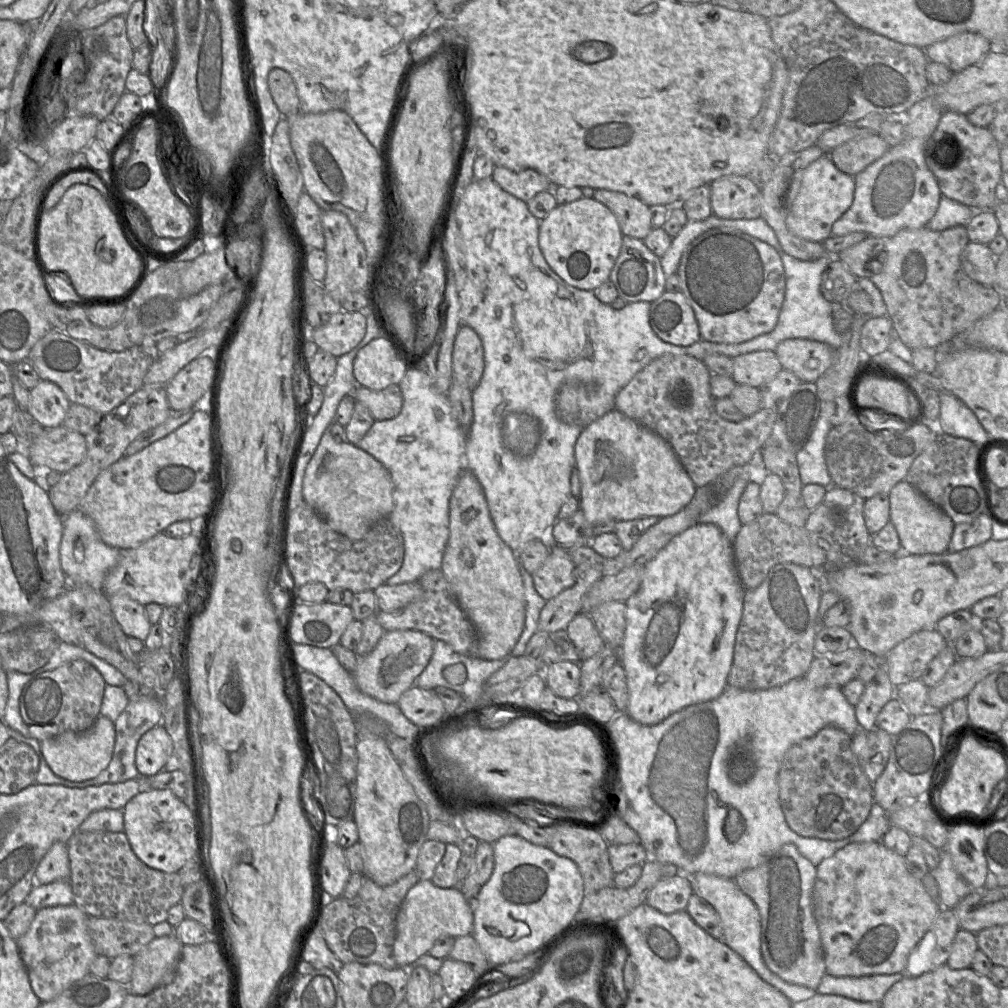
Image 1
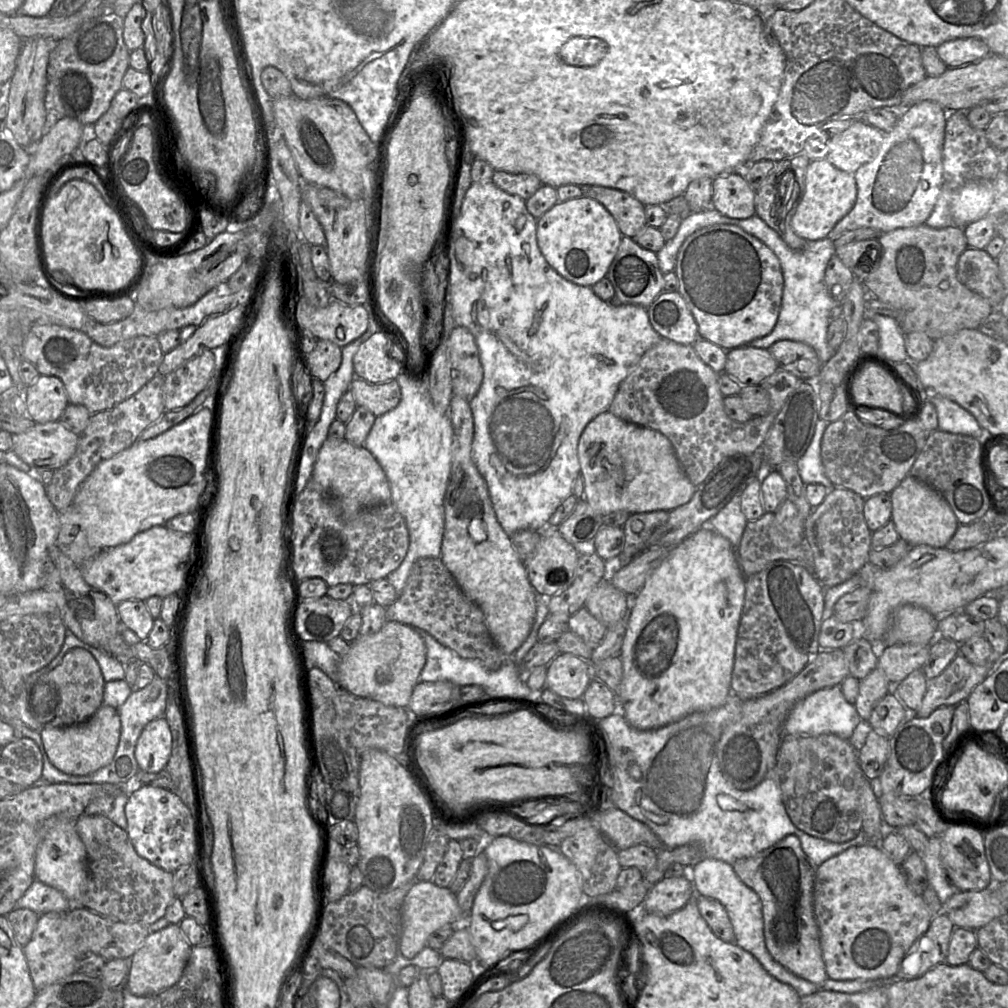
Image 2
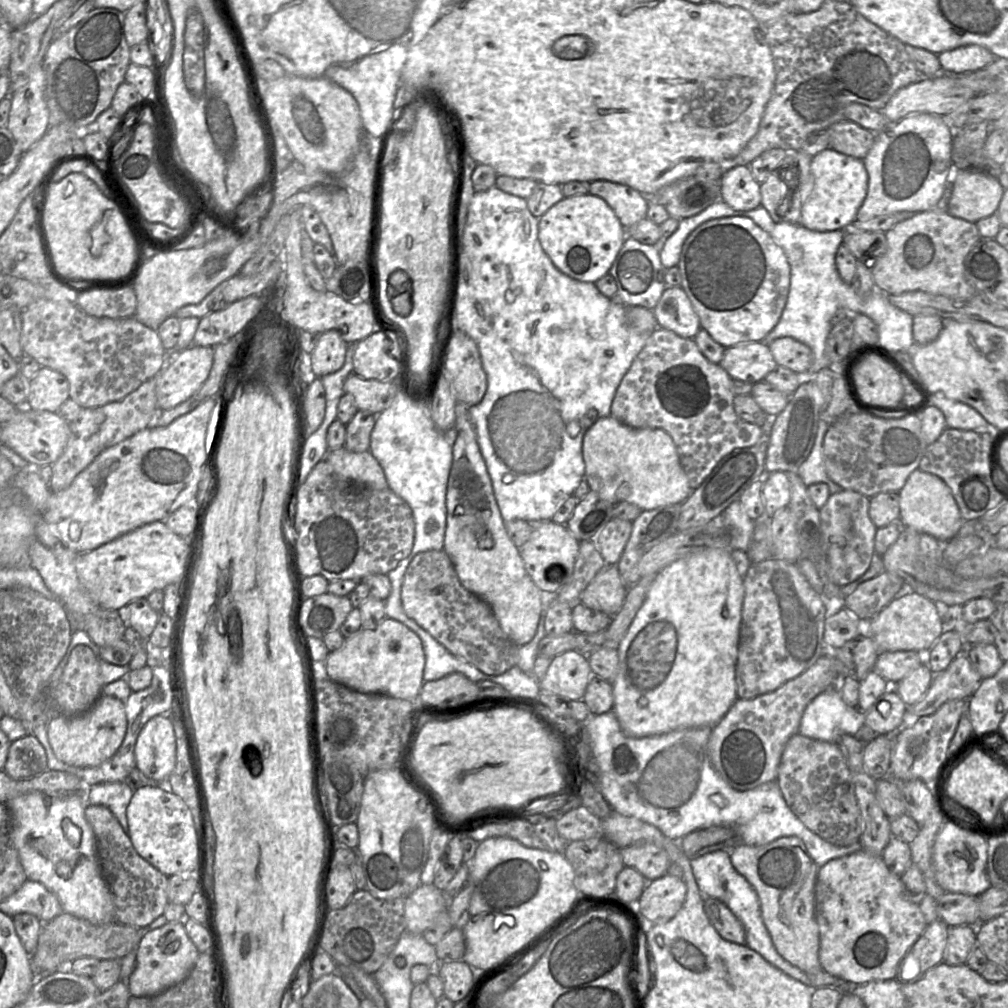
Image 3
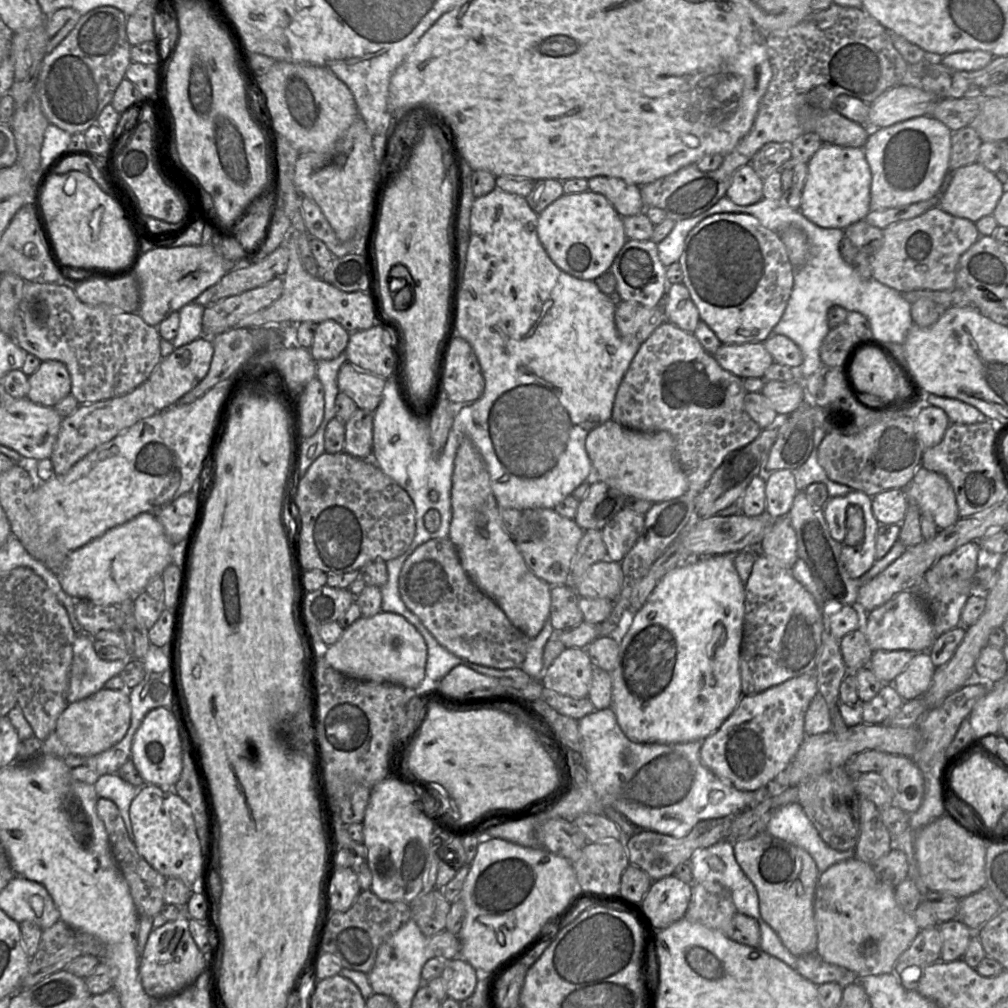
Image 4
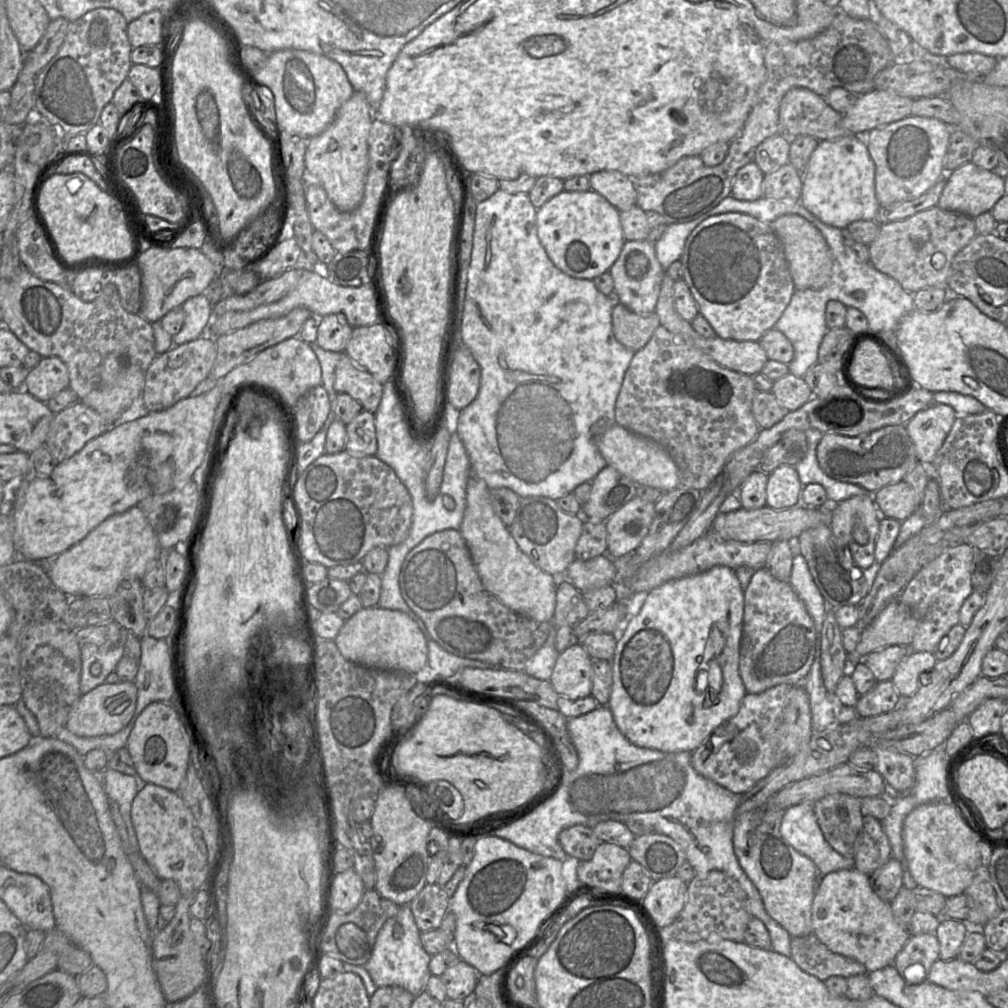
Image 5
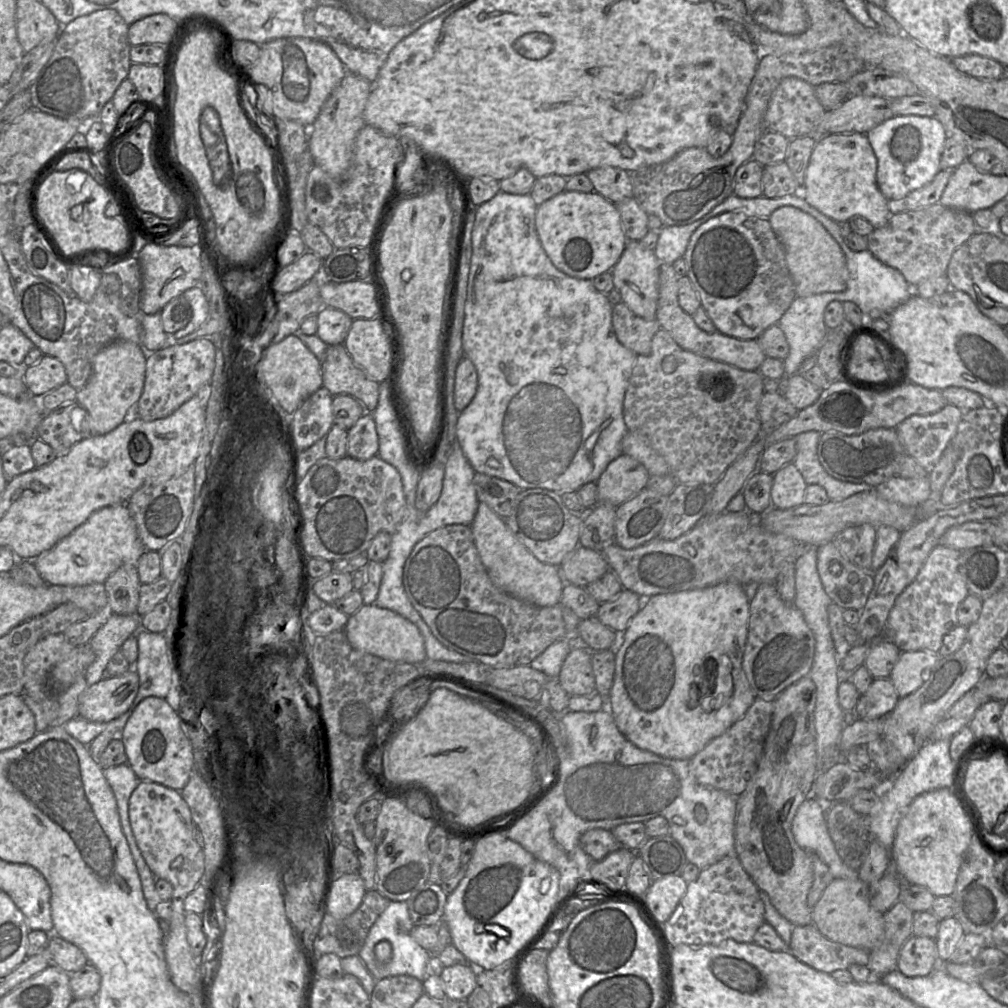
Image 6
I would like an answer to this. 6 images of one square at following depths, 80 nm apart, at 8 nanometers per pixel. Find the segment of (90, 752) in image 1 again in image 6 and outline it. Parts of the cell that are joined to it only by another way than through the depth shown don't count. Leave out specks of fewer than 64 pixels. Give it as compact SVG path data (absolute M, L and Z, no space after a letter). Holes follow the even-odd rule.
M136 671L102 679L88 686L80 695L77 715L93 722L110 722L131 707L138 689Z

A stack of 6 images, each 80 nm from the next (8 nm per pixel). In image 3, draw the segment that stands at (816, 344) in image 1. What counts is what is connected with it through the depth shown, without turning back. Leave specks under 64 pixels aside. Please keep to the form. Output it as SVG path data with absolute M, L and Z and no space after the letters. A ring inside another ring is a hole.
M792 337L777 338L768 346L778 366L808 376L813 363L813 353L809 346Z

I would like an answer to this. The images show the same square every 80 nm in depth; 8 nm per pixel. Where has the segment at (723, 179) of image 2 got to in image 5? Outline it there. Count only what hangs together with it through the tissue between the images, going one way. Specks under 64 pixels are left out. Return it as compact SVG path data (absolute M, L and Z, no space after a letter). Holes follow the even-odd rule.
M754 161L749 162L737 171L730 195L742 201L755 201L763 197L764 175Z

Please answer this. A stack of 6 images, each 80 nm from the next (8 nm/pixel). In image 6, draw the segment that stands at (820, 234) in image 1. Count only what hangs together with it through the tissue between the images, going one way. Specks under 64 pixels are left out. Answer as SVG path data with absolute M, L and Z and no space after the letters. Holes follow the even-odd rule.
M842 133L817 137L805 173L800 193L809 205L836 222L849 221L854 216L865 218L875 228L887 224L891 217L888 202L877 186L877 158L866 134Z

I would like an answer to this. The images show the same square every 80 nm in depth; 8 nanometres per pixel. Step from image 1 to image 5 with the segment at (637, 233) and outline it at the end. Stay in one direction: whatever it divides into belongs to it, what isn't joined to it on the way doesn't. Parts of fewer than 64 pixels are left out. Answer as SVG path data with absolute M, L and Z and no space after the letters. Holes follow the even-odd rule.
M599 171L589 175L590 189L602 195L619 212L637 203L635 186L628 176L618 171Z

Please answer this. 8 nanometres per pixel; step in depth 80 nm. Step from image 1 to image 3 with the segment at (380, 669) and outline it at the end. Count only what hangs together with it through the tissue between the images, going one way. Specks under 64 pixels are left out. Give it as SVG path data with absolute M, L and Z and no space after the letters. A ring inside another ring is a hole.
M386 617L374 630L360 629L325 661L329 679L361 693L415 700L424 683L425 652L420 637L403 623Z

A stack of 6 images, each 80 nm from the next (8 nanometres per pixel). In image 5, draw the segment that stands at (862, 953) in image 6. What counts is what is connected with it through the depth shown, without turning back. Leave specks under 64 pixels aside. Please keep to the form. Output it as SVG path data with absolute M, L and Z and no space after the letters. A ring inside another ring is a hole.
M814 933L791 937L791 958L804 972L825 981L831 976L867 975L865 966L829 950Z

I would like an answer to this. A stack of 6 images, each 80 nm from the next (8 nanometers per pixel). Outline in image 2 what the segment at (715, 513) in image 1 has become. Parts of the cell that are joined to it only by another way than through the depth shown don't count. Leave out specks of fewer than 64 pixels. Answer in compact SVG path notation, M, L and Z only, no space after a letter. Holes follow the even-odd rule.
M736 494L733 498L711 519L703 524L726 539L734 548L740 544L744 529L748 520L741 511L741 495Z

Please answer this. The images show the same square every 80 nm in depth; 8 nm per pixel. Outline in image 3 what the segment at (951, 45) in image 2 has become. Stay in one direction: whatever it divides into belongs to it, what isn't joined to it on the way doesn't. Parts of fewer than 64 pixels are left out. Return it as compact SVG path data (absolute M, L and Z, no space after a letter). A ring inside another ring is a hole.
M971 44L937 55L944 72L967 73L989 65L995 56L985 47Z

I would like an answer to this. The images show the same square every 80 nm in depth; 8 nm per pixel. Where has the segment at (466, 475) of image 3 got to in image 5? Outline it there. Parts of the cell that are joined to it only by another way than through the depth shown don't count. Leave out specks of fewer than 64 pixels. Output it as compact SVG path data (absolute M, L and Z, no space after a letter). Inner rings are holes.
M472 472L467 482L466 508L463 521L459 528L459 532L466 542L481 582L488 592L512 611L538 622L552 622L556 603L557 584L567 579L564 579L564 575L553 576L544 572L520 550L508 527L496 515L490 499L489 490L486 482Z

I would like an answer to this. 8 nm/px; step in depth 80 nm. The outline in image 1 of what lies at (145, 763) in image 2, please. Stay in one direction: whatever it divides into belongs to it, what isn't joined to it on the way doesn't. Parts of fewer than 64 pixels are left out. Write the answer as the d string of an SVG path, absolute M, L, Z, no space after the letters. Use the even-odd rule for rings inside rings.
M157 725L140 738L136 748L136 767L141 776L153 776L164 770L173 751L172 741L163 725Z

